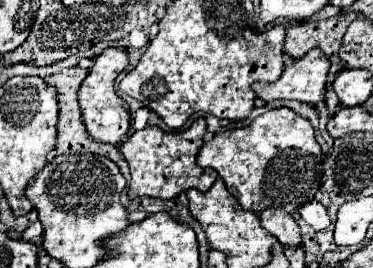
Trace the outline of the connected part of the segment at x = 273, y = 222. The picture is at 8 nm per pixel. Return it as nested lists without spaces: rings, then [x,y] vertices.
[[[267,208],[261,212],[261,226],[271,232],[283,246],[299,246],[301,232],[293,216],[281,208]]]

